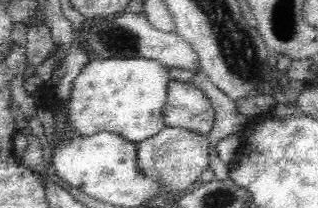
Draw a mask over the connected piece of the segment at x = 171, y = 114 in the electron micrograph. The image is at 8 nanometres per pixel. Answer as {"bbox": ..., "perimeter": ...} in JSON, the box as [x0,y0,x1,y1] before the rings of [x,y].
{"bbox":[163,79,214,135],"perimeter":[[[172,79],[163,109],[164,126],[208,135],[212,131],[214,119],[214,107],[199,89],[192,83]]]}

